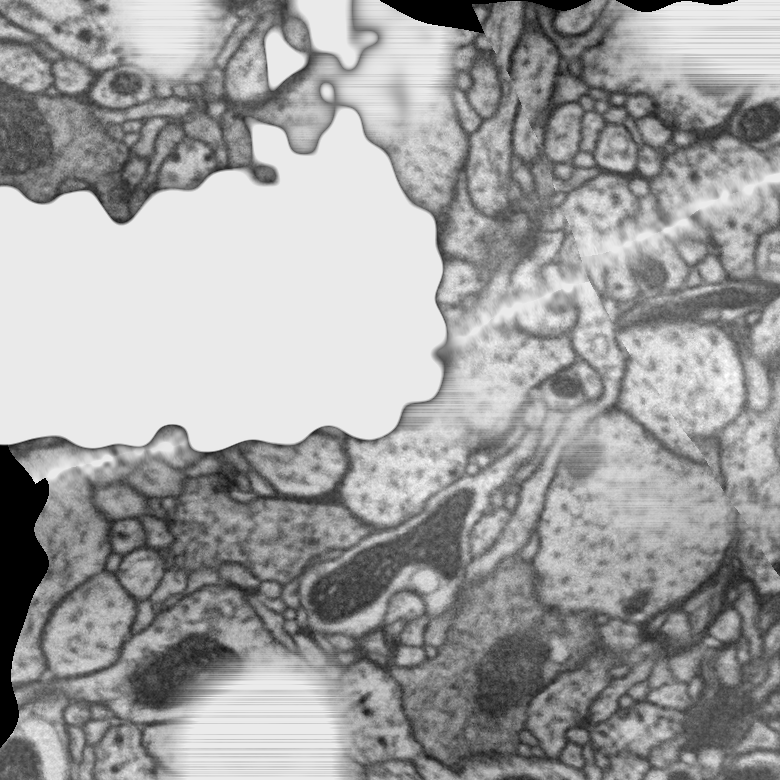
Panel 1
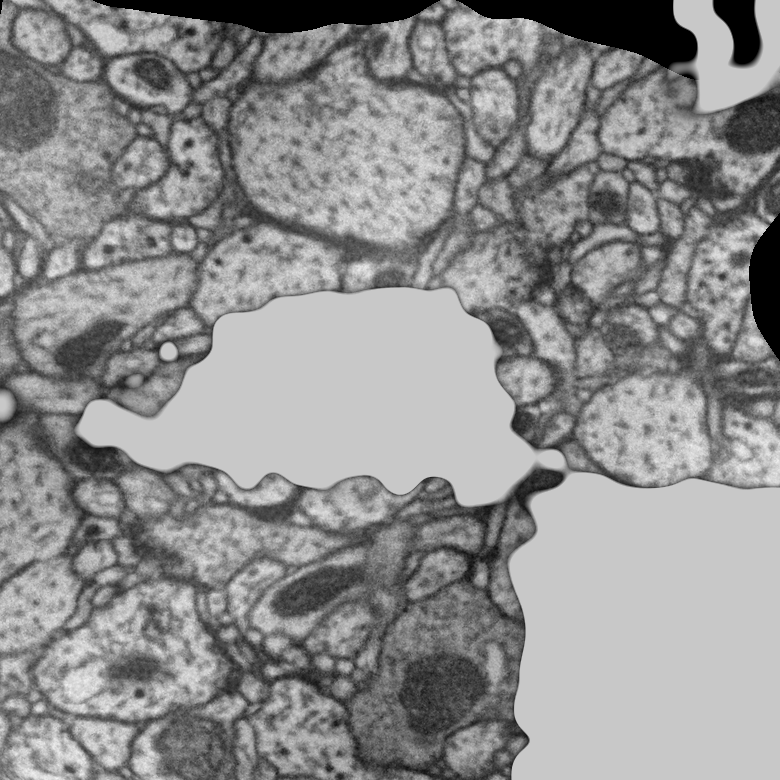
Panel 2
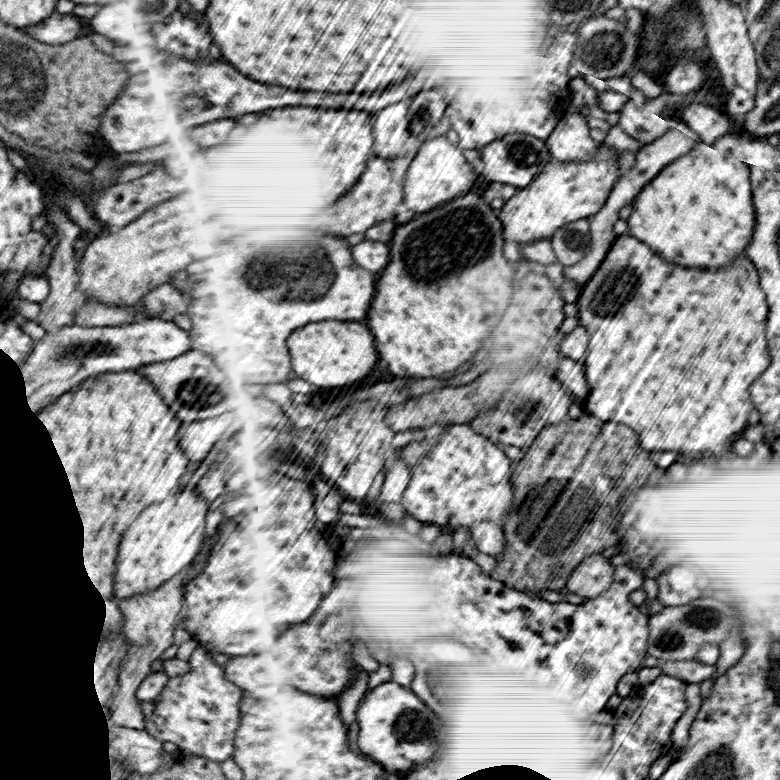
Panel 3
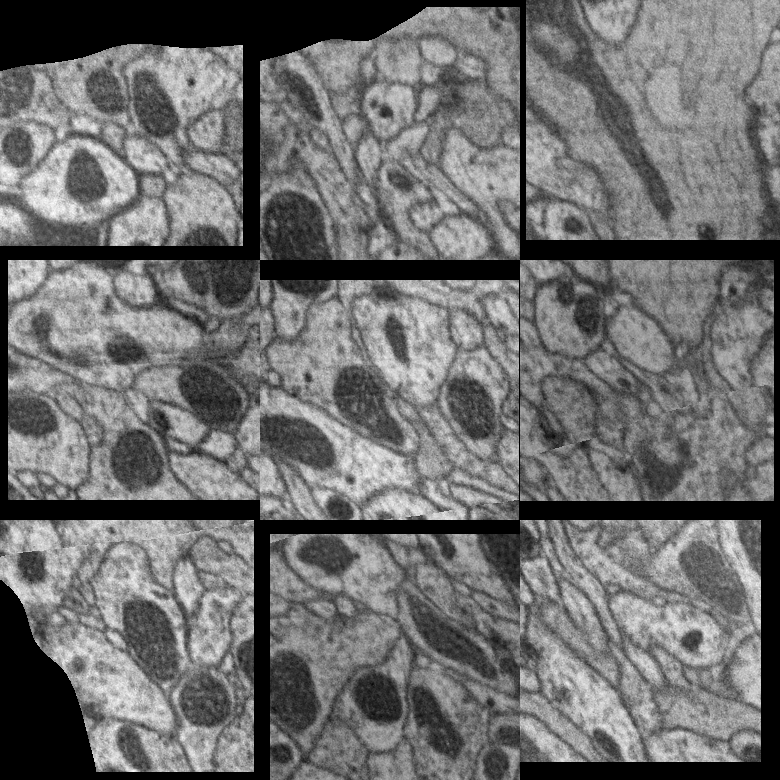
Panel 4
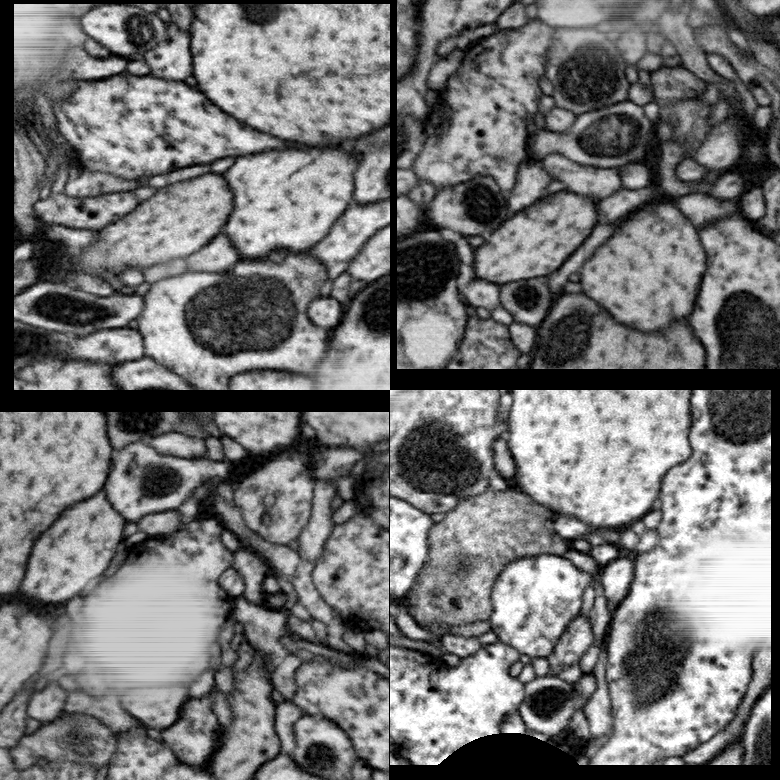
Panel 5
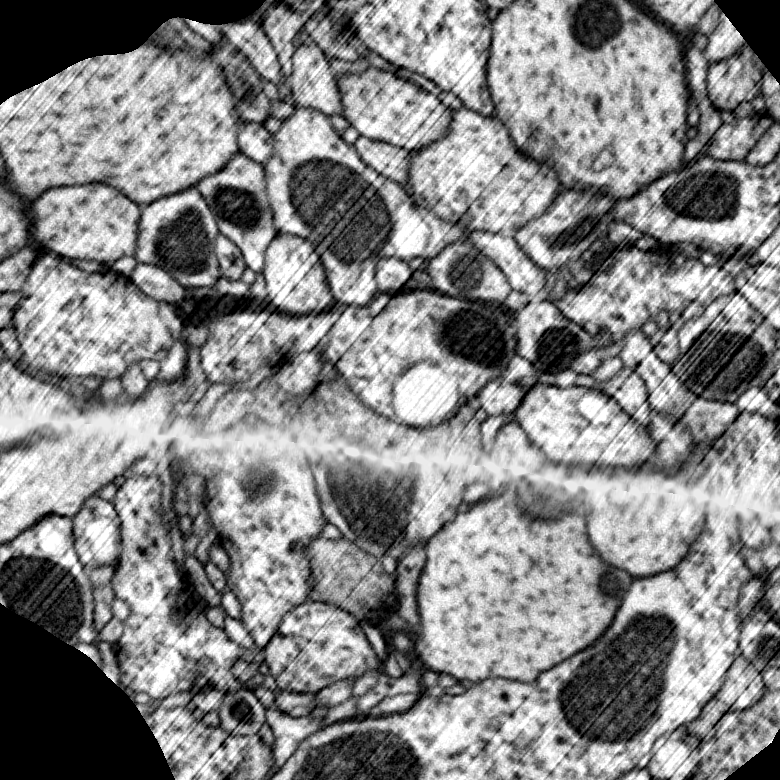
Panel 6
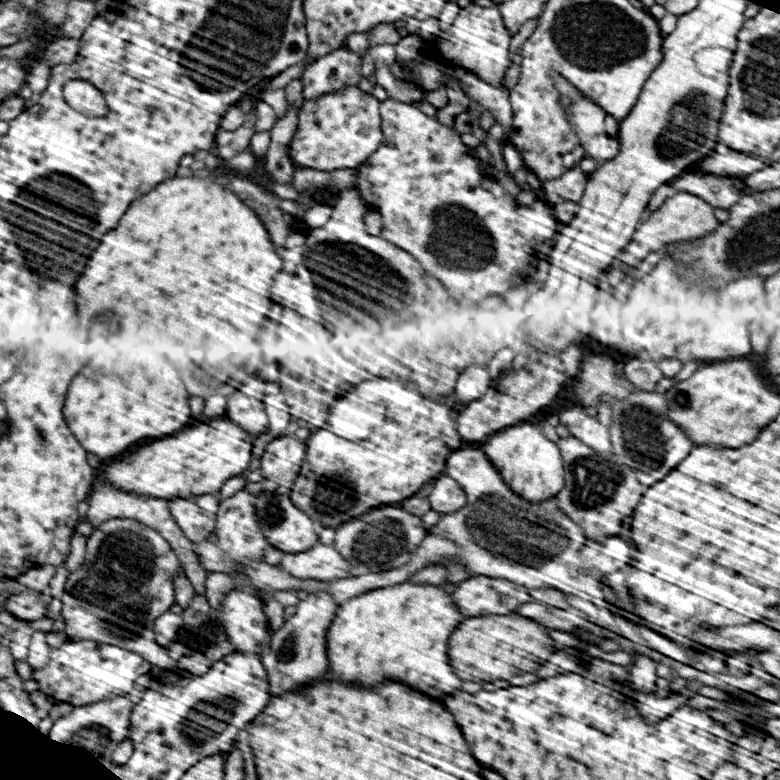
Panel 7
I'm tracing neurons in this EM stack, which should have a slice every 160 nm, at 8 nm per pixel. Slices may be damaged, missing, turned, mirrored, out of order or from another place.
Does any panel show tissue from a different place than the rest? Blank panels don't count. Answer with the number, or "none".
4

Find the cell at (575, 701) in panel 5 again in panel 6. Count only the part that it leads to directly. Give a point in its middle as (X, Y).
(242, 712)

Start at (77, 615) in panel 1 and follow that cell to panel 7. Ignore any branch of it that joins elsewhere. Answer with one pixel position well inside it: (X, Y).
(724, 403)

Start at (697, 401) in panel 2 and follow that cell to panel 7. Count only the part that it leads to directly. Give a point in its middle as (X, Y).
(123, 395)

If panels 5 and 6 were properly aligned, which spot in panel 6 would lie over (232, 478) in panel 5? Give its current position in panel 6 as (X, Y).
(229, 306)

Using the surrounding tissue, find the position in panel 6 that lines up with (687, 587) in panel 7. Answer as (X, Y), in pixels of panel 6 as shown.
(219, 77)

